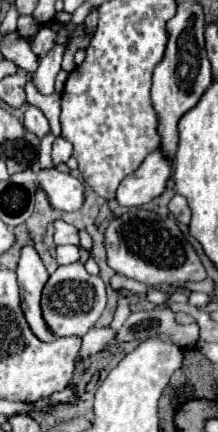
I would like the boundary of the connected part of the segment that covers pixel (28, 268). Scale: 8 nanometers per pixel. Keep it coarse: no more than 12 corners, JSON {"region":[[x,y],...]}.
{"region":[[33,245],[21,249],[17,279],[21,309],[33,335],[55,341],[47,329],[41,291],[49,275]]}

